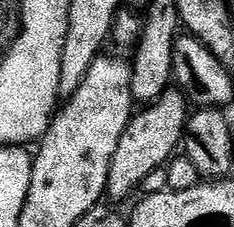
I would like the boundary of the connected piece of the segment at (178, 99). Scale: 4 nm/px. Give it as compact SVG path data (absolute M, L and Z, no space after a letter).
M180 90L164 92L158 100L146 103L142 108L145 109L142 112L140 109L129 121L127 130L123 130L119 146L115 146L115 158L111 158L107 189L110 201L125 200L136 188L140 189L147 174L166 167L182 147L185 139L185 127L191 115L191 104L184 92Z

